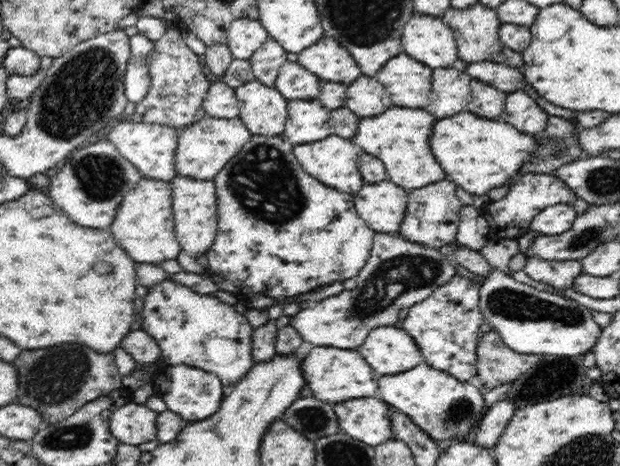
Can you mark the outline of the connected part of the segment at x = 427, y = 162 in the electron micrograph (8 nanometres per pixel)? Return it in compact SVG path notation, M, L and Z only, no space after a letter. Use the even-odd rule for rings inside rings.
M392 106L380 116L360 117L352 141L357 147L360 146L358 149L361 152L368 152L384 162L386 172L388 172L387 176L390 176L394 184L407 191L416 190L426 184L434 184L446 178L440 164L434 160L430 152L430 144L428 144L434 124L436 124L436 118L428 114L426 110Z

